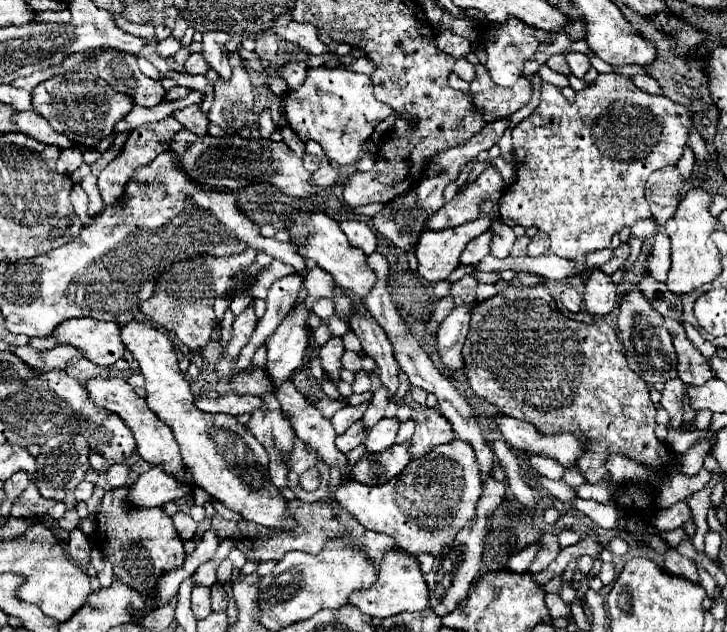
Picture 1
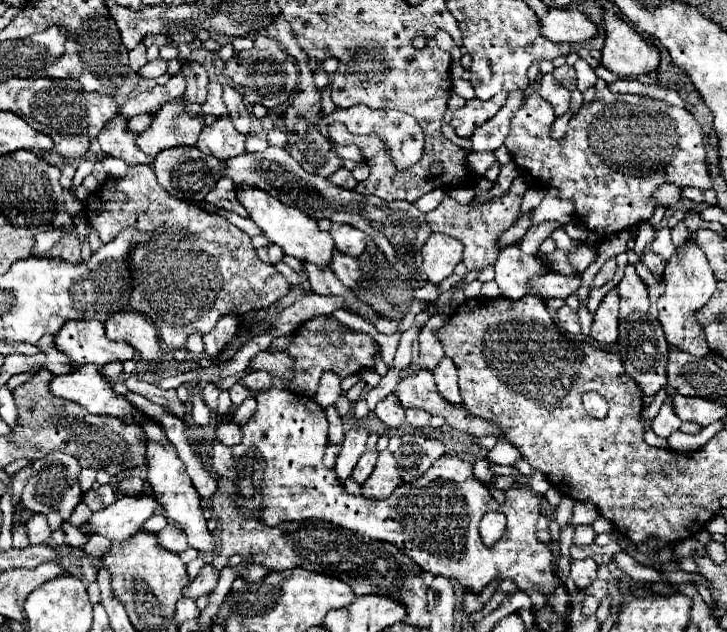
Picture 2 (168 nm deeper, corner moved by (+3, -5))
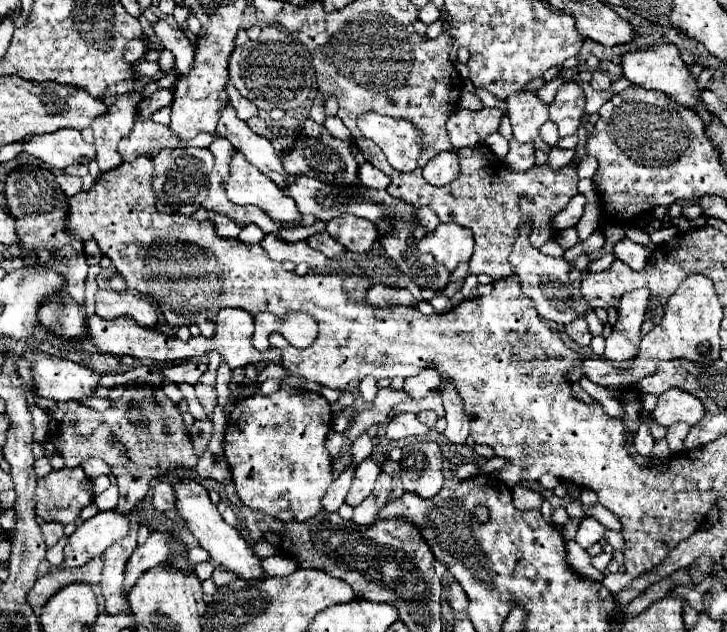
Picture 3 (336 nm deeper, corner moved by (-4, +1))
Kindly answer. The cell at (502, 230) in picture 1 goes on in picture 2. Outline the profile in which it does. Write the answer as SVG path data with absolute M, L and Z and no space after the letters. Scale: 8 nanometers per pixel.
M507 245L495 263L495 282L501 295L507 299L521 299L525 295L537 295L531 293L528 280L531 275L543 275L549 273L549 267L537 263L533 255L525 255L519 251L517 245Z

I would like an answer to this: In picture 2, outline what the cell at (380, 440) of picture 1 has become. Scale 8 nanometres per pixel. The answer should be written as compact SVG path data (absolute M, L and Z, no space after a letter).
M377 449L365 451L365 453L361 455L361 459L359 459L359 463L357 463L357 467L353 469L353 475L351 475L357 483L363 483L363 481L371 475L371 471L373 471L373 467L375 467L375 461L377 461L377 455L379 455Z

